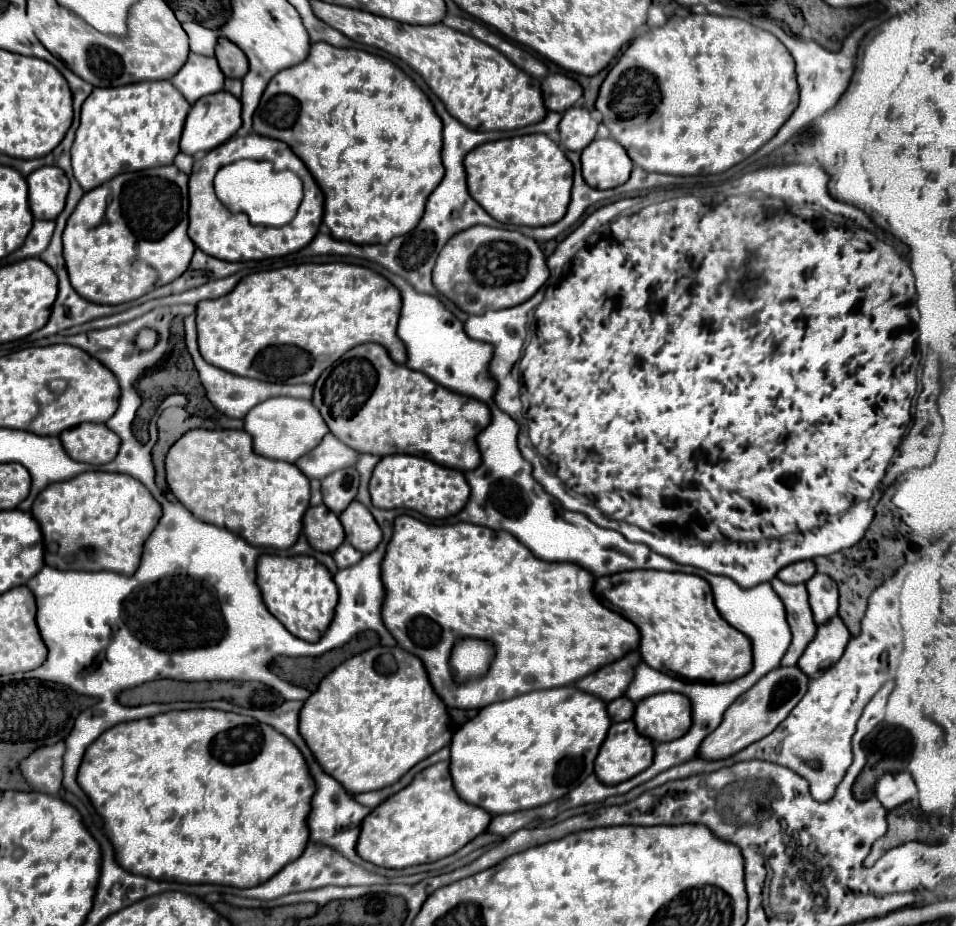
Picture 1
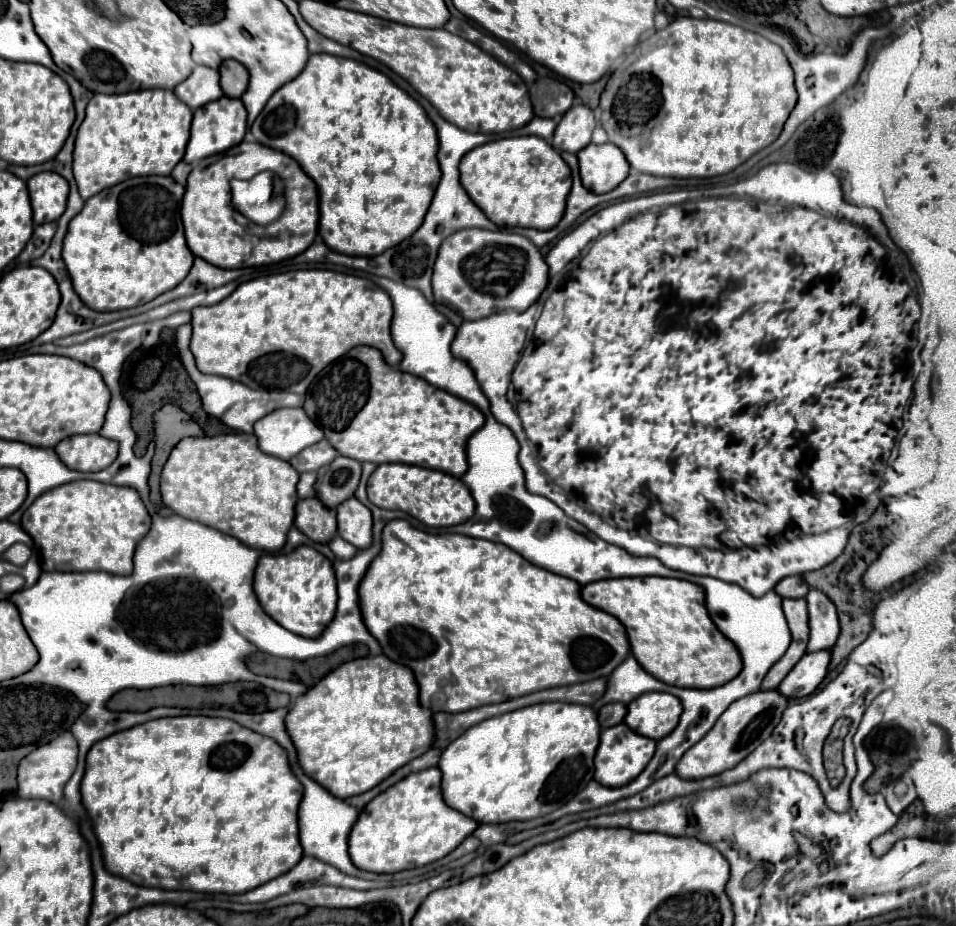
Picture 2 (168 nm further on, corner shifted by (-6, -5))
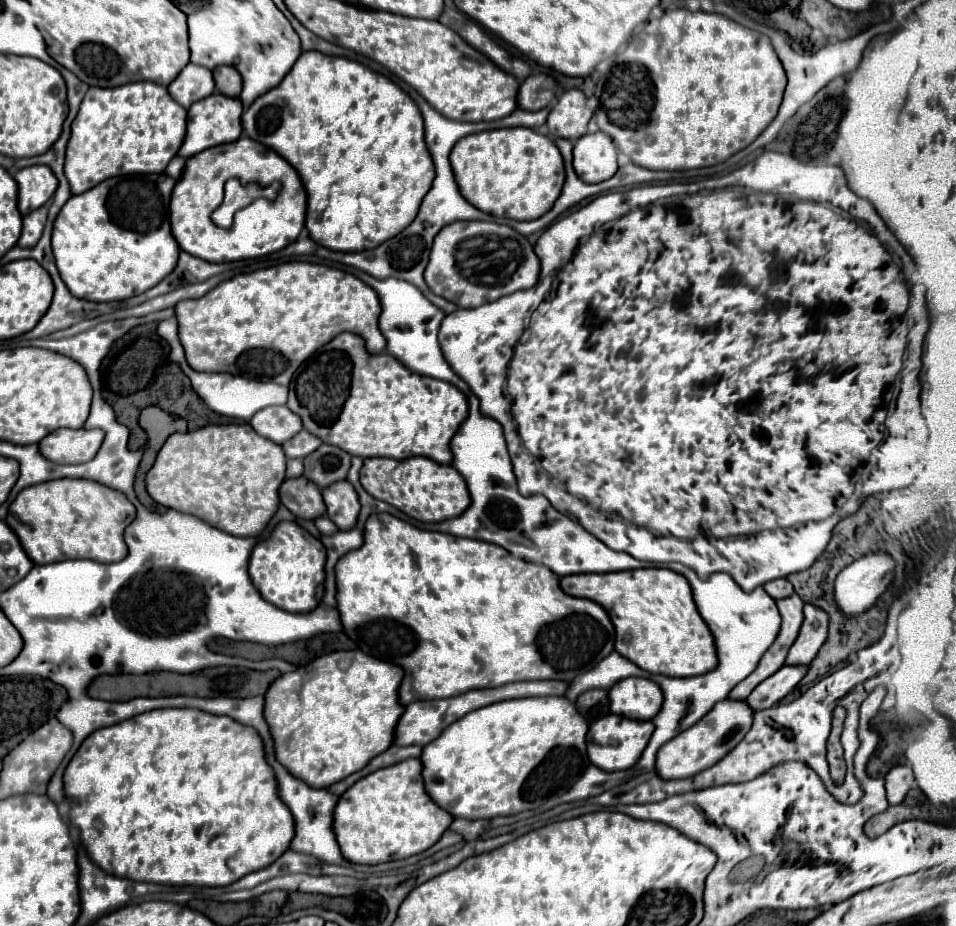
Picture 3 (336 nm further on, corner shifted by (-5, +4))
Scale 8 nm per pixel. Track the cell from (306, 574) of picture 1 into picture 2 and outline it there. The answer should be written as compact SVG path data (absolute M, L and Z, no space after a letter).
M299 546L289 554L263 554L253 588L263 610L289 632L297 632L297 636L319 638L335 616L339 596L333 566L311 546Z

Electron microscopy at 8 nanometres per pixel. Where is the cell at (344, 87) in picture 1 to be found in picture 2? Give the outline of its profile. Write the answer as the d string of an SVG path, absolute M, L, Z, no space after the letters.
M313 54L307 62L307 66L303 68L303 72L289 80L285 86L281 86L267 102L267 106L263 108L263 112L257 116L257 120L251 126L251 132L255 136L255 140L259 144L267 144L269 148L287 152L291 158L299 160L299 166L315 180L317 188L319 188L319 234L323 236L325 244L341 254L359 254L359 256L375 256L375 254L383 254L383 250L393 248L395 244L401 244L405 238L409 238L419 224L423 224L423 218L427 214L427 208L433 200L435 194L435 186L441 180L441 168L439 168L439 160L437 160L437 152L439 152L439 138L437 138L437 128L435 124L427 118L427 112L423 110L423 106L413 100L405 90L401 90L395 82L391 82L383 72L369 68L363 62L351 60L351 58L339 58L339 56L331 56L331 54Z

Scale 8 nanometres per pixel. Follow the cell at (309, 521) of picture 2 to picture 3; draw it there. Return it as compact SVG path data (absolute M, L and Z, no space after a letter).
M306 477L286 479L282 483L280 503L302 519L316 519L326 513L326 505L322 503L320 489L314 483L310 483Z

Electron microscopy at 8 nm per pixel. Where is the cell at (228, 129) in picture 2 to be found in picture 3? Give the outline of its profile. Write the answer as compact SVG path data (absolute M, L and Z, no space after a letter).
M212 93L210 97L194 103L188 109L188 131L186 131L186 137L184 137L184 143L178 151L178 155L188 159L204 149L210 149L210 147L216 147L222 143L232 143L242 133L240 115L242 115L242 103L238 99L226 99L226 95L222 95L222 93Z

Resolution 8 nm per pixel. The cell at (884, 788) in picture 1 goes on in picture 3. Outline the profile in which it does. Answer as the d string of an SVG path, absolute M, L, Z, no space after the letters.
M896 765L896 767L892 767L886 773L884 781L886 781L886 797L888 797L888 803L890 805L896 805L896 803L902 803L902 799L910 791L910 787L914 783L914 775L912 775L912 769L910 767Z

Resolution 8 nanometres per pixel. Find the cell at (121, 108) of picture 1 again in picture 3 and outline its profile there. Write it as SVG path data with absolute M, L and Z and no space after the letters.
M140 81L116 89L90 87L72 123L64 173L72 195L80 195L112 175L164 173L186 135L186 109L178 105L166 87Z

